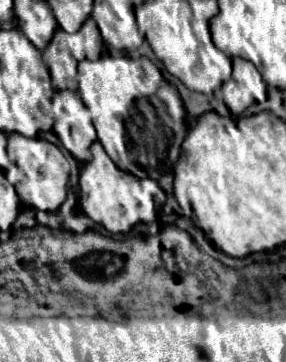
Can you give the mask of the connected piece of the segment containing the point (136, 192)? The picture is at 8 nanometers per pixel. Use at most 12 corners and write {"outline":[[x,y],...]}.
{"outline":[[100,142],[80,206],[112,234],[154,222],[166,193],[114,164]]}

